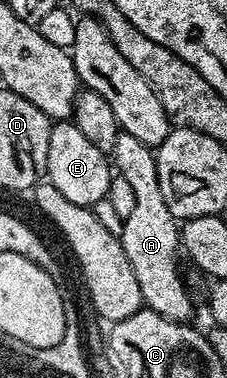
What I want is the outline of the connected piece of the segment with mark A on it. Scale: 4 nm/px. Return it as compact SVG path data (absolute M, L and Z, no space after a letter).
M122 131L115 141L115 149L111 152L111 163L116 174L125 178L135 192L135 210L125 218L119 238L123 253L127 253L127 261L131 261L131 269L135 269L141 302L148 310L171 321L189 323L193 315L193 299L181 280L180 269L177 268L179 220L171 213L171 209L167 209L167 201L163 201L154 148L143 145L143 141L138 141L131 137L131 133Z

